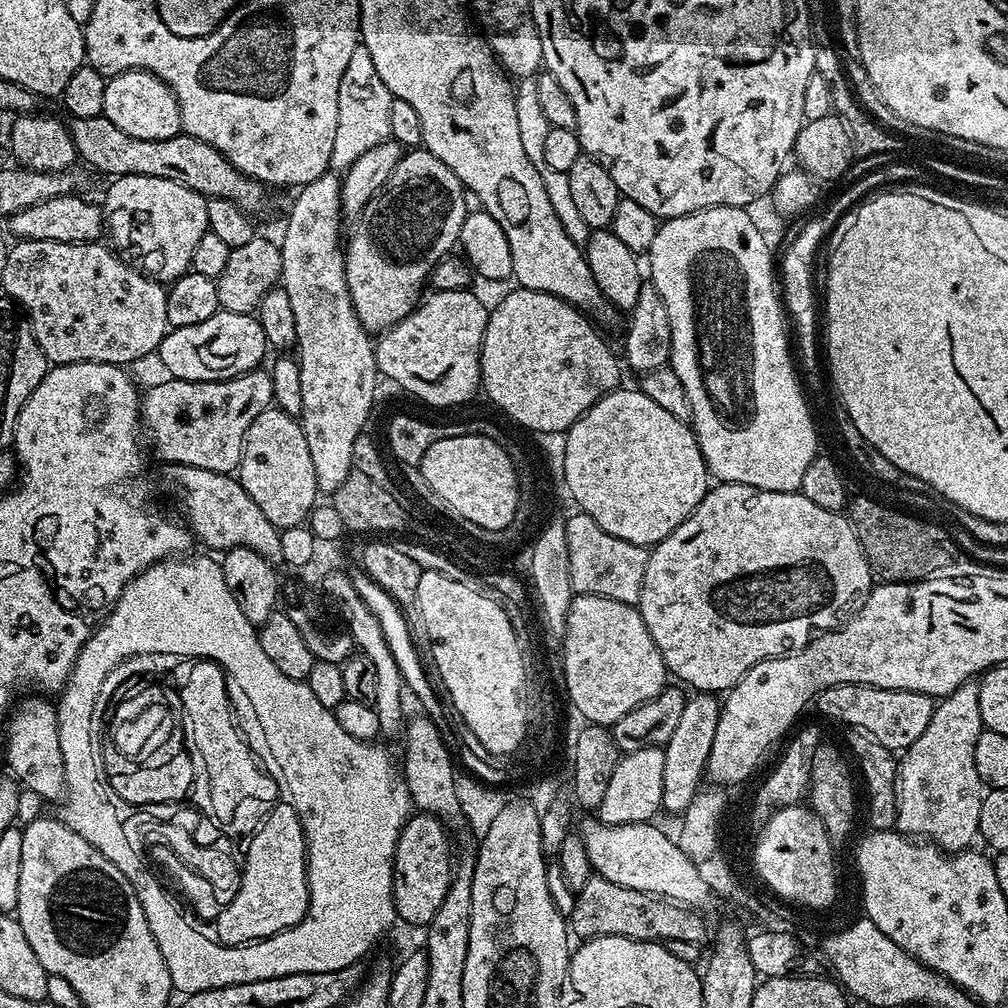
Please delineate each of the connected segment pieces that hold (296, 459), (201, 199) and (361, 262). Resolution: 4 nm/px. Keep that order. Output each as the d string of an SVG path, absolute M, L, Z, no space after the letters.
M275 406L262 410L262 414L250 422L250 430L246 430L238 479L275 528L304 524L318 503L318 491L301 421Z
M118 176L109 184L112 185L102 199L102 211L111 247L153 280L171 282L189 271L194 250L202 234L208 231L205 196L170 182L170 178Z
M408 150L386 187L355 217L356 229L342 252L345 280L353 310L369 333L393 328L416 309L436 265L457 247L463 220L470 213L467 202L464 183L442 158Z

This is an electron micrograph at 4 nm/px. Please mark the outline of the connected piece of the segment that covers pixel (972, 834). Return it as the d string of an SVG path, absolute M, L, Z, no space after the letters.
M969 682L943 697L933 707L930 726L922 730L922 738L903 749L896 769L897 827L905 833L929 838L937 847L950 853L965 851L979 835L984 792L978 770L974 770L974 745L978 742L978 734L985 731L982 714L978 710L979 689L979 683Z

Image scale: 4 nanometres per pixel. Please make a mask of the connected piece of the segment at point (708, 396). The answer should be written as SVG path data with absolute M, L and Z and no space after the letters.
M718 206L703 208L685 216L675 216L672 220L664 220L657 227L654 242L648 247L646 259L648 259L648 268L652 271L650 282L666 302L666 314L670 314L672 327L670 366L678 374L678 379L686 390L686 398L690 398L692 411L690 427L696 434L696 441L702 450L702 458L706 462L709 473L717 481L725 484L745 484L771 492L795 492L806 474L806 466L810 466L810 462L818 455L816 424L812 421L812 412L804 401L804 392L800 389L799 378L796 377L798 368L790 351L790 328L786 323L786 309L782 303L781 289L778 287L778 268L774 260L772 264L772 252L768 249L767 238L760 233L760 228L752 221L750 213L748 208Z

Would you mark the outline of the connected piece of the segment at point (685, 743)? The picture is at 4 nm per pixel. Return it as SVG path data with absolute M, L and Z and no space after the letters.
M696 692L685 699L678 727L670 742L662 745L666 758L662 766L662 808L665 813L683 814L702 788L700 779L706 776L710 746L714 746L714 730L718 730L720 705L721 701L711 692Z

